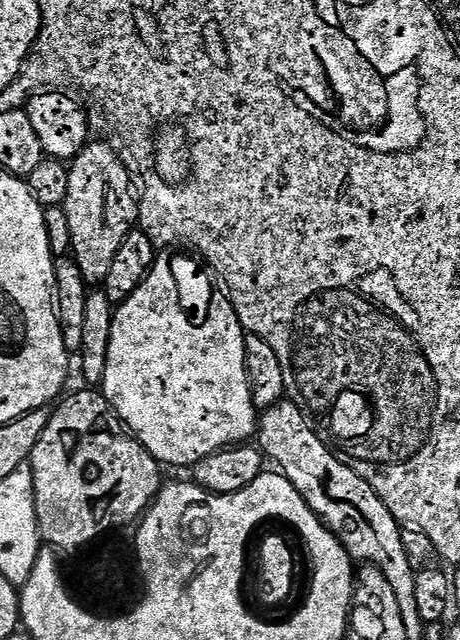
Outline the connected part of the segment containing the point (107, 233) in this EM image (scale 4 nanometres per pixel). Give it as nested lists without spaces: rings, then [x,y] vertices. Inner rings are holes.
[[[95,139],[75,156],[74,161],[69,165],[69,195],[65,195],[65,203],[61,207],[69,219],[70,256],[77,263],[83,280],[91,287],[102,286],[104,279],[109,275],[109,270],[113,267],[113,259],[117,256],[121,243],[125,243],[125,239],[130,235],[137,221],[137,197],[136,194],[135,197],[131,194],[128,166],[117,149],[115,154],[114,148],[116,149],[116,146],[106,140]]]

